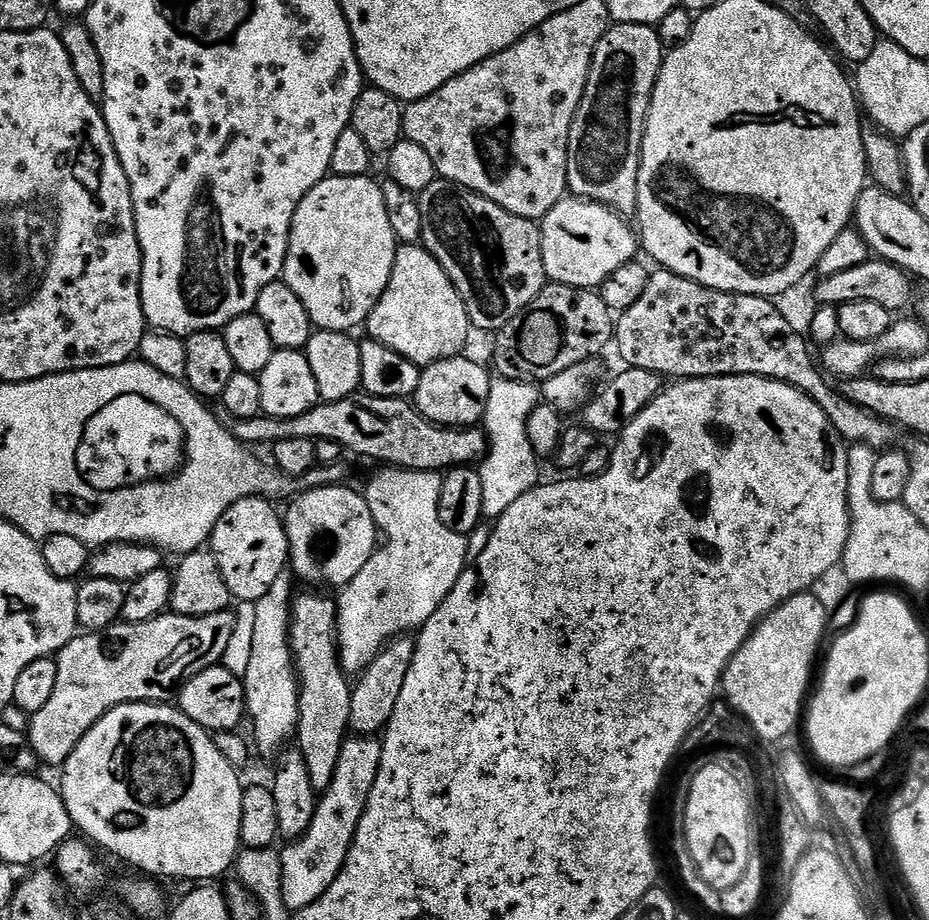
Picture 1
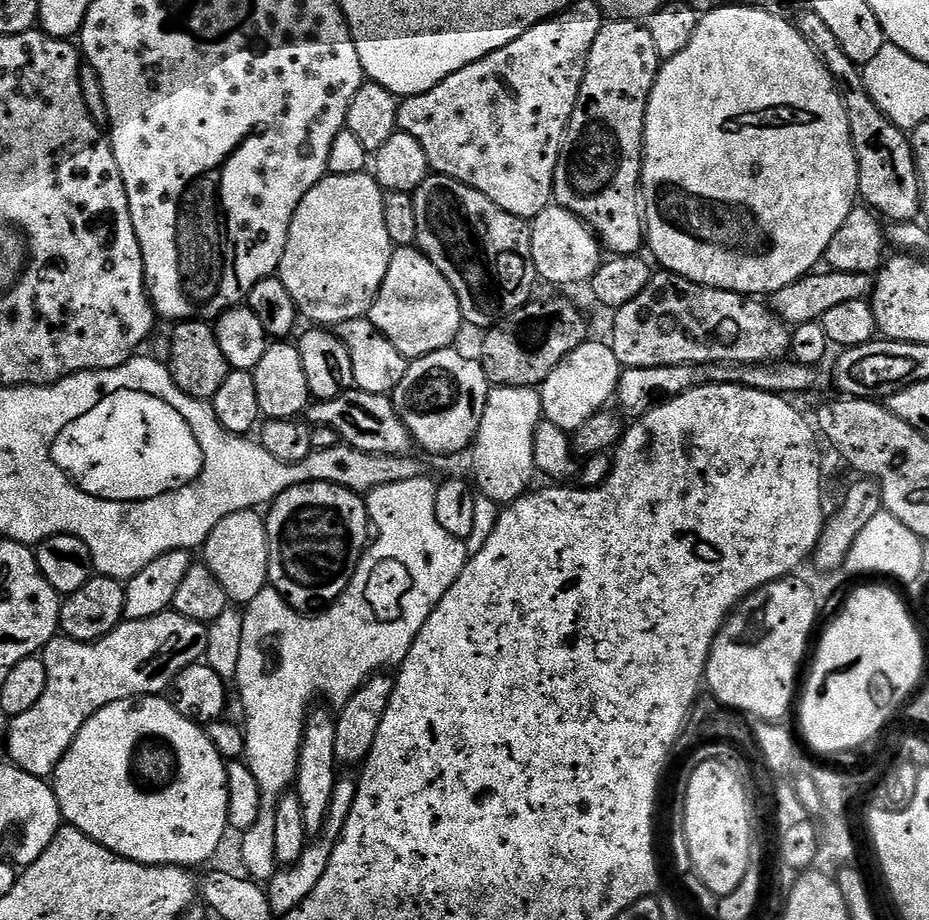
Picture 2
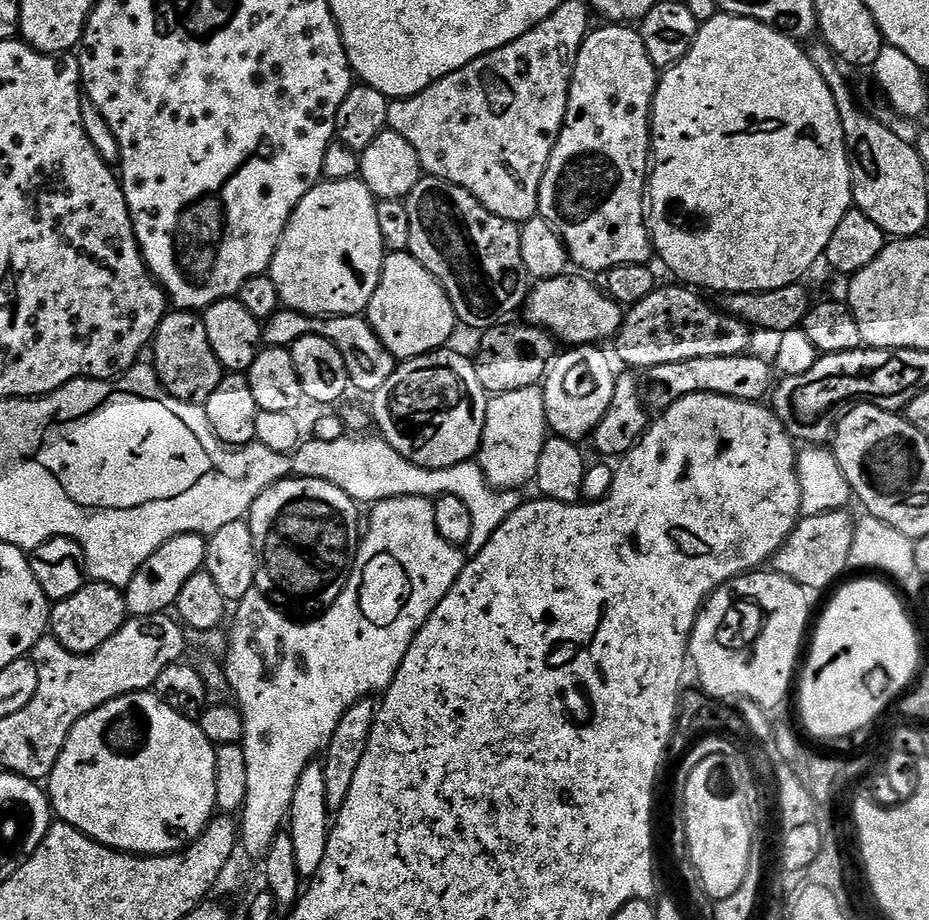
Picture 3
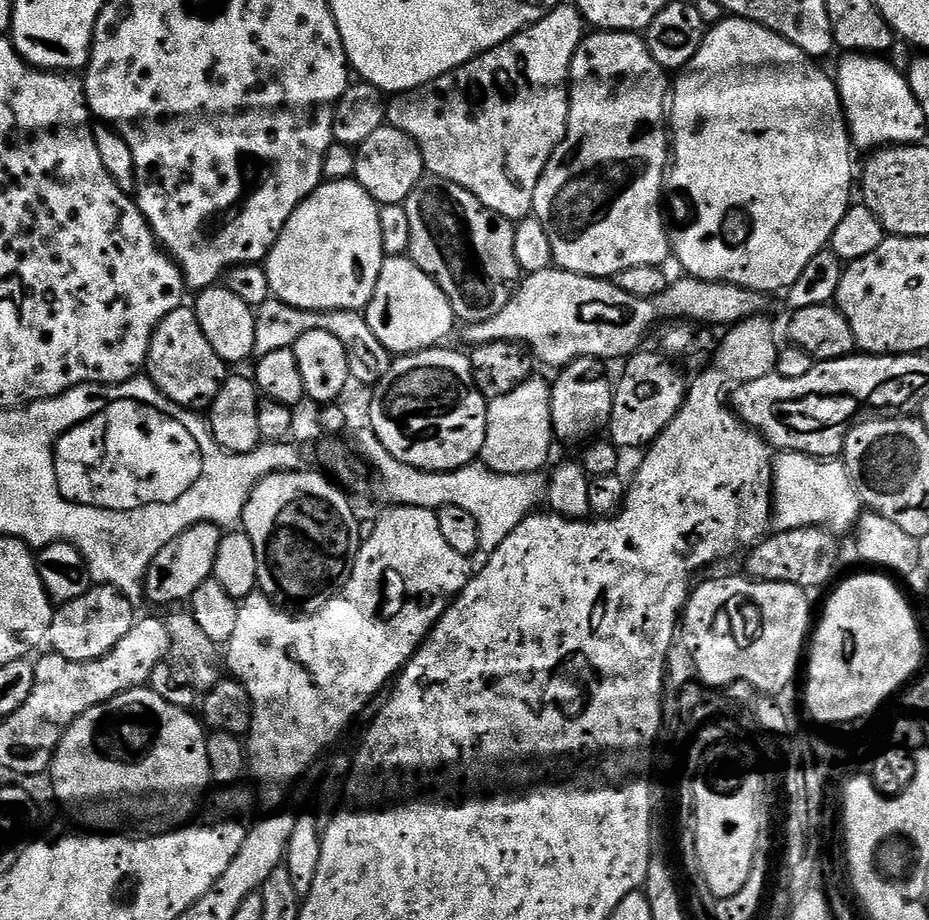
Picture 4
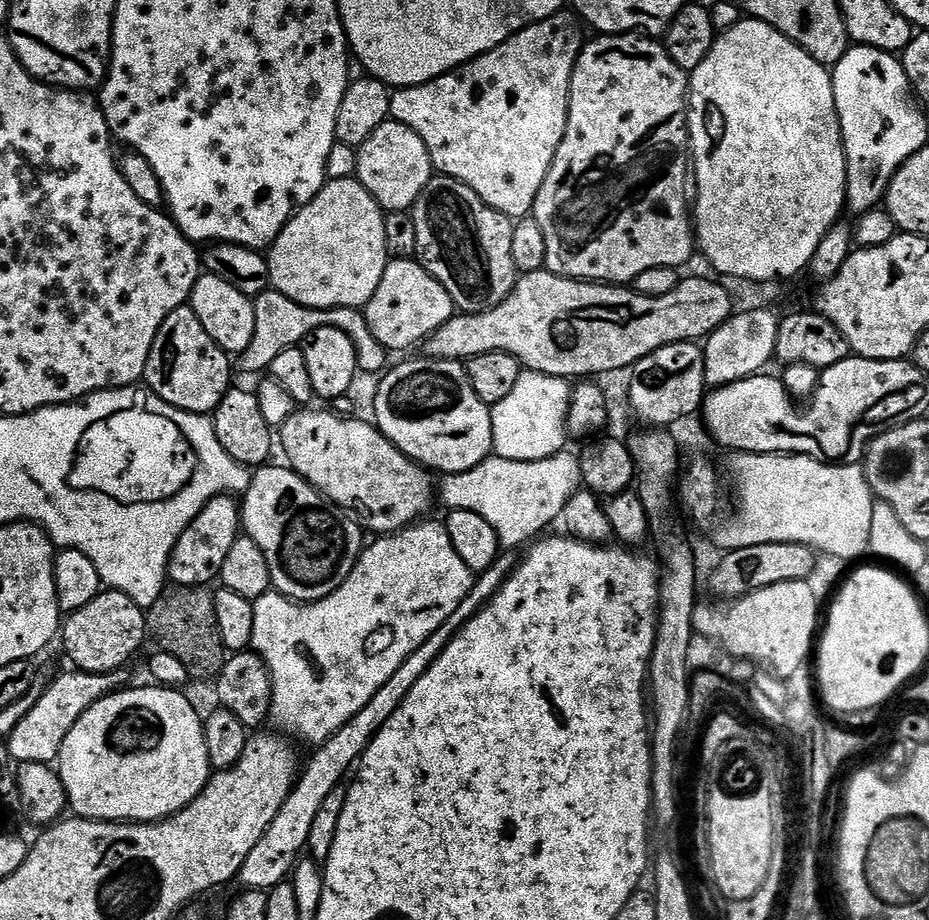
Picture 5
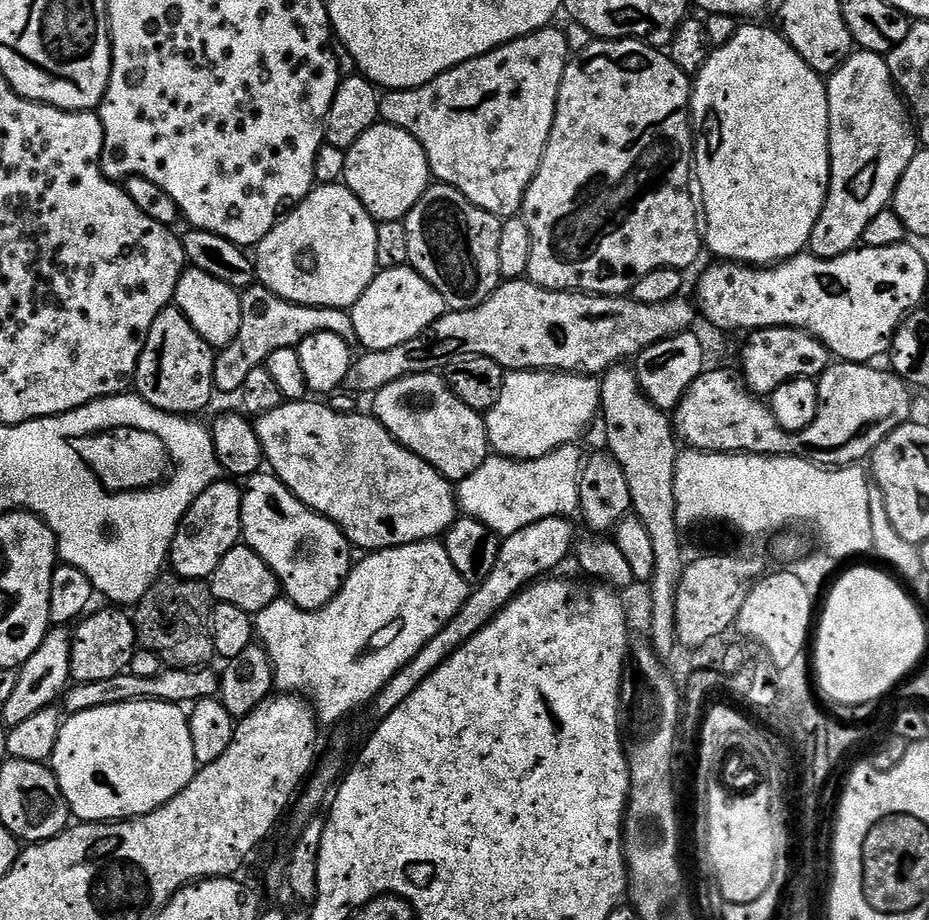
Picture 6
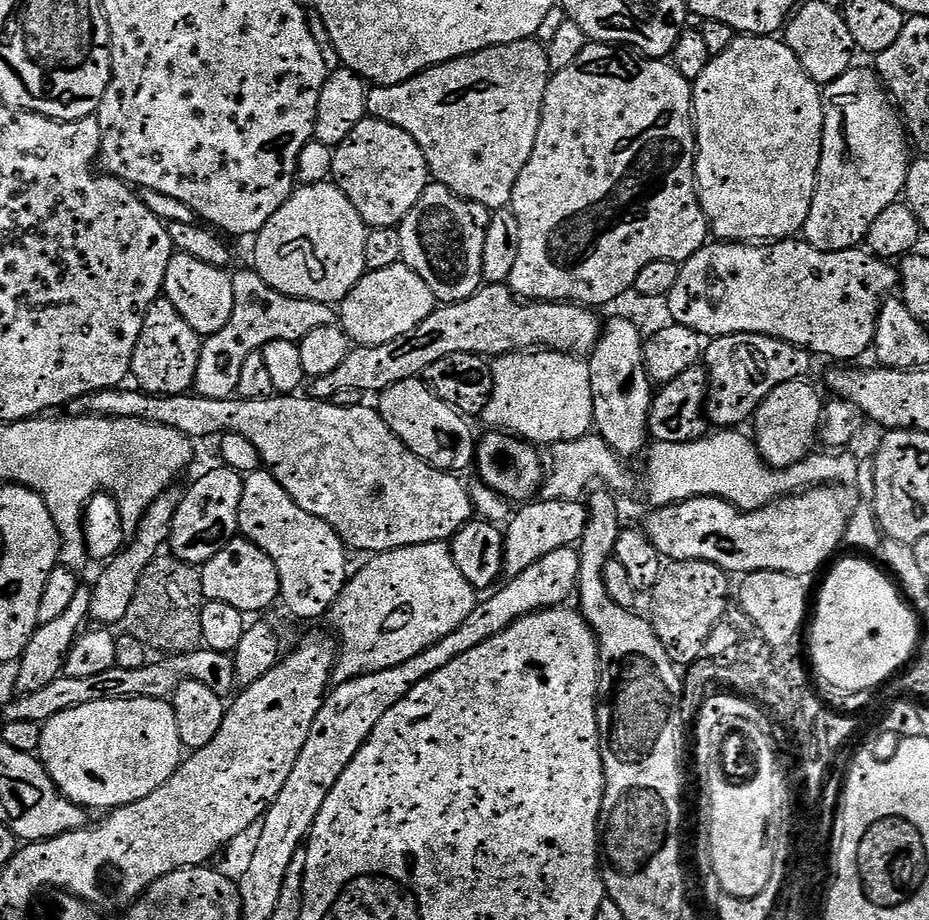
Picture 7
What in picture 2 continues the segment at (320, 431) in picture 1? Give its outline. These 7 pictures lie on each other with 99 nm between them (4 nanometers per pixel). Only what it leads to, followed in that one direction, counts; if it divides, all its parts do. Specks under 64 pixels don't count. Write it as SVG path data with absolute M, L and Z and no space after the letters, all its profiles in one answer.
M349 390L333 400L313 403L306 413L306 420L309 425L317 428L334 430L334 434L338 434L343 443L372 456L407 456L414 448L410 430L406 430L388 396Z

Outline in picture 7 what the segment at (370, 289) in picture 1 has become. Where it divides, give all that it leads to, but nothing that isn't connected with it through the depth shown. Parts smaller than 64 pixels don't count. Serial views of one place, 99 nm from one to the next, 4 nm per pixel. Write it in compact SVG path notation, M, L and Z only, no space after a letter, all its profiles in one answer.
M335 183L297 187L255 237L254 270L282 294L339 305L368 271L369 231L350 198Z

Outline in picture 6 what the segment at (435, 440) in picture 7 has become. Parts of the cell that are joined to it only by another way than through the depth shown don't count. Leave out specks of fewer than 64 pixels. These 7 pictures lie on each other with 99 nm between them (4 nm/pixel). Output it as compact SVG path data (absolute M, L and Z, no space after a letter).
M436 370L415 372L382 386L374 393L376 400L374 415L403 448L409 448L415 456L434 466L434 470L438 470L446 479L459 482L474 474L474 470L478 470L478 466L482 466L482 462L490 454L488 425L481 413L466 406L466 402L456 396L451 383L445 377L443 380L440 374Z

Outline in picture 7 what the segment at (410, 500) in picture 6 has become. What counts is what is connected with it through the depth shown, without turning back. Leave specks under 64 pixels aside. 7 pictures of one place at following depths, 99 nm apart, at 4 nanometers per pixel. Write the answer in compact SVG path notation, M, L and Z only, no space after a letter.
M121 386L119 388L107 388L101 392L89 392L88 395L80 397L79 400L73 400L70 408L71 411L76 414L149 420L151 424L161 424L167 428L178 430L184 436L196 442L206 439L207 436L219 438L229 432L237 432L246 438L250 438L250 442L254 442L254 446L260 451L267 471L271 472L272 475L276 477L277 482L292 495L294 502L298 502L298 506L302 506L302 510L306 510L310 514L317 516L318 519L326 521L326 523L339 534L340 539L344 541L349 549L357 548L360 552L368 552L367 554L379 554L389 552L395 548L405 548L406 546L448 542L453 539L453 536L461 527L473 519L474 505L469 485L464 485L463 482L460 481L463 479L461 479L459 475L451 472L440 472L434 466L426 463L422 458L415 456L415 454L393 434L390 426L382 419L379 411L377 411L375 407L368 408L369 406L361 406L359 408L343 408L335 404L335 402L314 400L304 394L273 394L265 396L263 400L242 400L239 398L223 400L222 398L206 398L205 396L197 396L195 394L185 394L182 396L149 396L148 393L143 390L135 391L136 392L131 392L128 386Z

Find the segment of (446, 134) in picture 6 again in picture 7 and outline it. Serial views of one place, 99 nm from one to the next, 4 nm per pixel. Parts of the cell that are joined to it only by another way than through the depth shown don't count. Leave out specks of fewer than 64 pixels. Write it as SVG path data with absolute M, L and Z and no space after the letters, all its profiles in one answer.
M536 38L490 46L486 50L478 50L469 56L454 58L445 64L427 68L424 72L410 77L410 79L401 84L381 84L373 87L368 94L368 116L371 119L398 126L406 134L410 134L410 138L414 138L414 142L418 142L418 146L424 152L425 158L428 159L428 171L434 177L435 183L445 184L451 192L458 194L462 199L473 200L474 203L480 204L489 210L509 207L518 178L522 174L526 162L530 162L532 157L532 151L536 145L538 130L540 129L540 119L543 116L548 81L554 72L554 67L552 68L551 62L548 61L548 52L543 47L547 48Z

